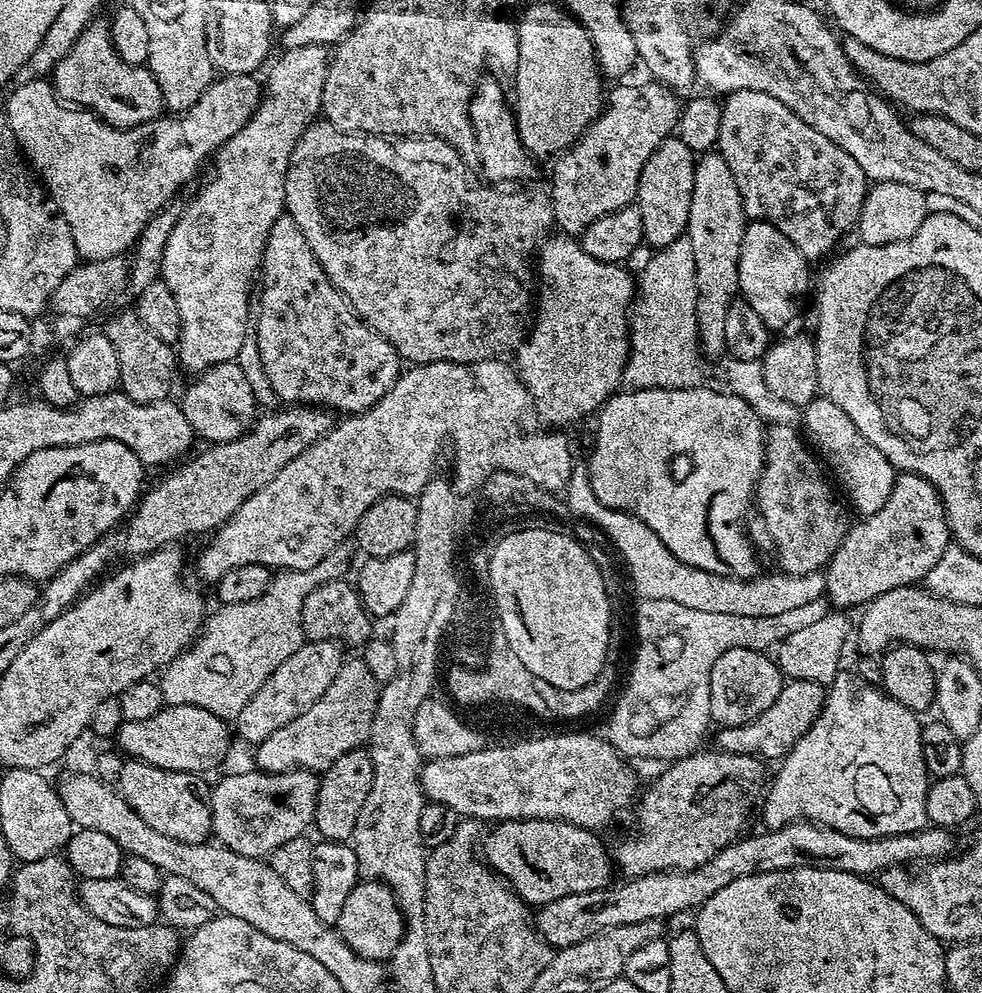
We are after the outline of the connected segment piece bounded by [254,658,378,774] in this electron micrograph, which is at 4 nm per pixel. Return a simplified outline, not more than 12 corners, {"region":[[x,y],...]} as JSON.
{"region":[[363,659],[294,722],[255,745],[269,774],[329,768],[372,731]]}

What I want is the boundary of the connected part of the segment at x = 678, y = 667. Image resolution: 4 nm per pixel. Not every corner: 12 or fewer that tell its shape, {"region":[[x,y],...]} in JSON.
{"region":[[639,601],[606,739],[629,761],[701,747],[726,650],[767,653],[829,615],[774,618]]}

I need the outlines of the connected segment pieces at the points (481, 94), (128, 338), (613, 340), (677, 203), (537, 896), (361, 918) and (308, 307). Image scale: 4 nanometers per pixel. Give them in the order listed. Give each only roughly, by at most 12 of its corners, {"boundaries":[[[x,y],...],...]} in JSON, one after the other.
{"boundaries":[[[496,80],[468,103],[480,172],[508,186],[528,172],[513,109]],[[135,311],[106,327],[120,388],[135,404],[169,399],[178,352]],[[568,234],[538,249],[515,371],[535,415],[621,387],[634,276]],[[663,140],[640,175],[634,206],[644,244],[685,235],[697,157]],[[500,822],[483,859],[529,906],[602,892],[595,831]],[[357,883],[334,928],[356,957],[387,961],[404,936],[396,897]],[[291,216],[254,335],[277,401],[365,412],[402,361]]]}

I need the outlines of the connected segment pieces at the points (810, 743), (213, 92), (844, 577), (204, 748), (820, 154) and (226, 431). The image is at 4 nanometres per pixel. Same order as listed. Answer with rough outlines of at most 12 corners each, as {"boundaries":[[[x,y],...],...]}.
{"boundaries":[[[838,678],[779,761],[765,829],[928,824],[917,713]],[[255,75],[113,128],[47,79],[2,114],[77,257],[124,256],[250,122]],[[913,472],[855,522],[824,572],[859,609],[919,585],[950,547],[944,509]],[[198,707],[123,723],[133,761],[201,774],[228,752],[230,728]],[[727,93],[718,151],[745,217],[822,259],[864,204],[841,148]],[[216,364],[178,400],[209,445],[242,438],[258,401],[240,365]]]}

